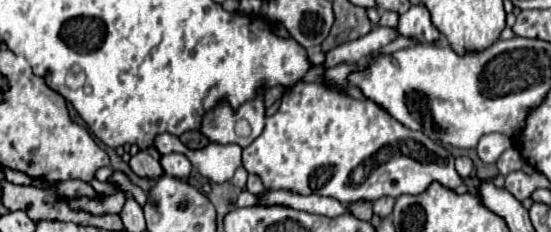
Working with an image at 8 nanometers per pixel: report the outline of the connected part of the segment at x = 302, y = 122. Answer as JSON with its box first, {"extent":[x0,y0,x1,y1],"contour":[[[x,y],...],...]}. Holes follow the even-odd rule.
{"extent":[242,83,462,203],"contour":[[[296,83],[290,87],[284,97],[280,109],[266,117],[266,127],[256,137],[242,155],[242,165],[248,173],[256,173],[264,187],[270,189],[286,189],[298,195],[324,195],[338,199],[342,203],[352,203],[360,199],[376,201],[380,197],[400,197],[400,195],[418,195],[432,181],[438,181],[450,189],[456,189],[462,179],[454,169],[454,157],[436,141],[426,137],[422,131],[412,131],[382,111],[374,101],[358,101],[346,95],[334,93],[322,83]],[[364,165],[368,169],[364,183],[354,185],[350,181],[350,173],[354,167]]]}

